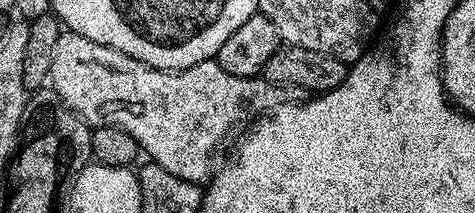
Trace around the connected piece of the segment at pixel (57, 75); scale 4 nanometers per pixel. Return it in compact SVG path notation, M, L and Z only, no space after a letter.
M69 30L54 45L50 83L85 123L93 128L126 129L151 162L162 165L174 177L182 177L182 181L201 185L213 174L212 154L220 142L247 115L263 116L282 102L279 86L263 77L234 77L215 59L190 65L190 69L163 71Z

